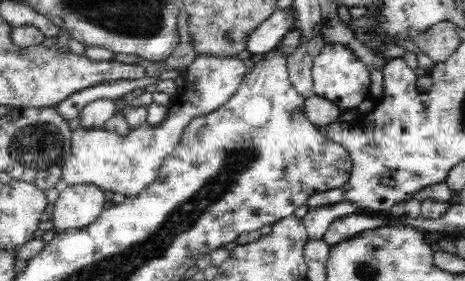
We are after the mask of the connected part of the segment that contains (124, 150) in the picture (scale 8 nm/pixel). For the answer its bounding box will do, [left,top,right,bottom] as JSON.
[61,54,247,197]

